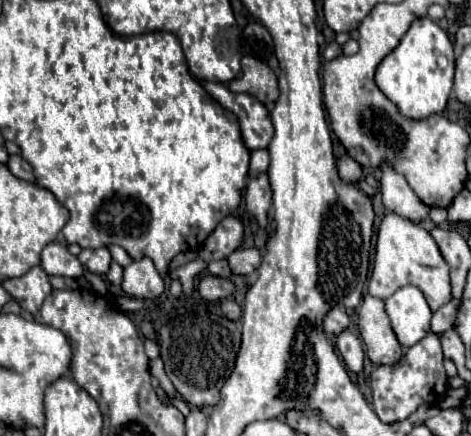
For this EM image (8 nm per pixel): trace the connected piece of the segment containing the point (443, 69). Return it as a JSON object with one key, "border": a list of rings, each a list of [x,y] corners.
{"border":[[[425,18],[413,20],[407,34],[401,38],[399,46],[383,58],[375,72],[375,84],[379,90],[393,102],[407,118],[427,118],[429,114],[441,114],[446,109],[453,87],[453,74],[455,74],[455,50],[449,36],[437,22]]]}

